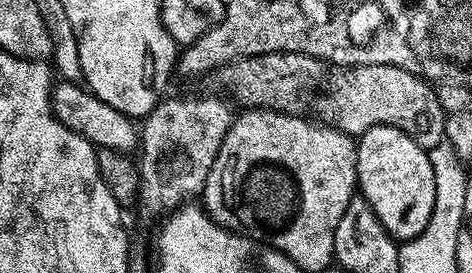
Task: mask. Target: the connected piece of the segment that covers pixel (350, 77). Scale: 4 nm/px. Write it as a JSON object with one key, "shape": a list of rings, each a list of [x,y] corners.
{"shape":[[[354,65],[340,67],[327,74],[319,92],[310,100],[307,112],[315,120],[349,135],[365,133],[370,127],[389,125],[414,139],[418,147],[430,150],[445,140],[445,111],[437,97],[437,90],[423,77],[416,77],[410,71],[393,65]]]}

